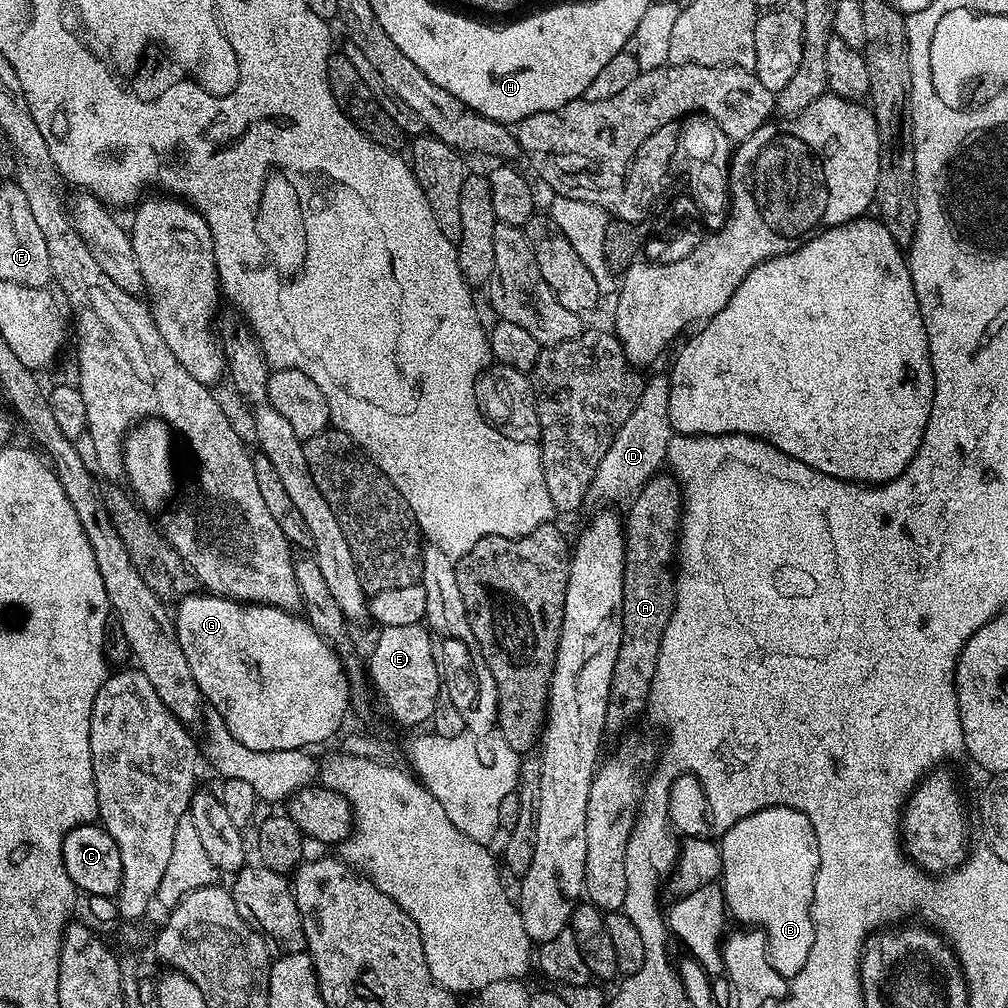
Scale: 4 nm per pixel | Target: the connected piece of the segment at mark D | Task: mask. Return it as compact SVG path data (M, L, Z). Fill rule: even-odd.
M652 376L644 384L644 389L635 397L632 413L622 430L610 442L606 458L602 458L600 468L594 474L594 482L588 491L588 500L616 500L623 492L631 493L648 483L665 467L668 447L673 438L670 422L670 382L668 376Z

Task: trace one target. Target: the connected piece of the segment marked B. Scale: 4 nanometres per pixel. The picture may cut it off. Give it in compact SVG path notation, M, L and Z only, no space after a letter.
M765 805L754 808L739 819L726 821L728 838L724 842L726 864L726 890L736 914L756 930L768 930L772 952L770 968L782 976L791 987L800 976L803 967L815 947L816 938L816 884L820 884L820 868L824 868L823 852L818 847L817 835L810 820L802 810L785 805Z

